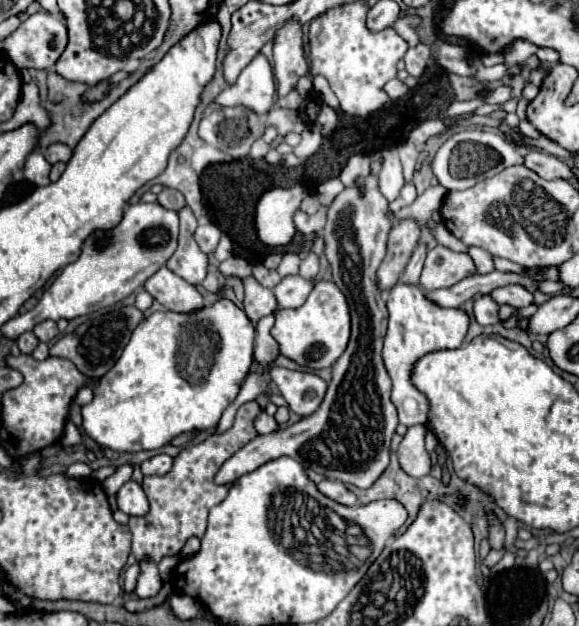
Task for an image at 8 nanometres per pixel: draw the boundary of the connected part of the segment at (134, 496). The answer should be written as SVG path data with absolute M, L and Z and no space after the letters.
M129 480L117 492L117 506L129 516L143 516L149 510L149 500L143 488L137 482Z

